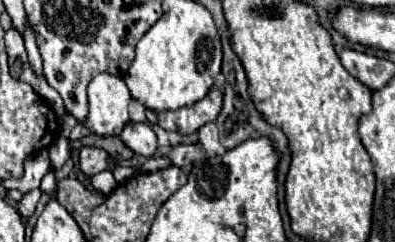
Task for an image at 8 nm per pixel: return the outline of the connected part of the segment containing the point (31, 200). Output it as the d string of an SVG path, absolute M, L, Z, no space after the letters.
M33 189L31 193L23 195L23 199L21 199L21 203L19 203L19 211L21 211L21 215L29 217L29 215L35 211L35 205L37 205L37 201L39 201L41 193L43 193L41 189Z

